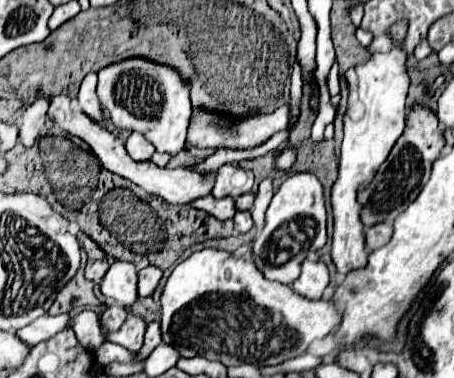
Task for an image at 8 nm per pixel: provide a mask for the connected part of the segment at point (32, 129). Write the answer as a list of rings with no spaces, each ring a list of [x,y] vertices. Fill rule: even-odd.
[[[40,97],[36,103],[32,103],[24,109],[20,125],[18,125],[18,141],[24,147],[30,149],[36,145],[36,141],[42,133],[44,121],[46,121],[46,111],[48,111],[48,99],[44,99],[44,97]]]

